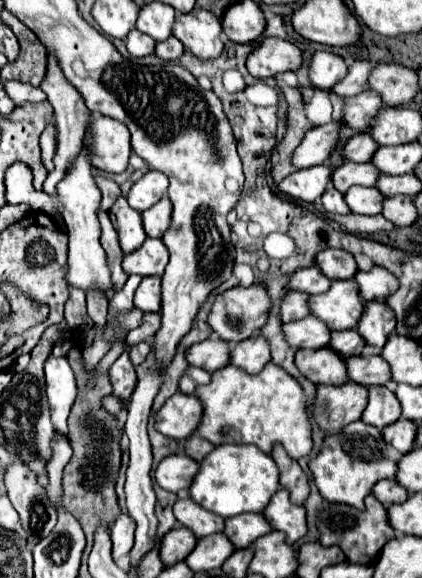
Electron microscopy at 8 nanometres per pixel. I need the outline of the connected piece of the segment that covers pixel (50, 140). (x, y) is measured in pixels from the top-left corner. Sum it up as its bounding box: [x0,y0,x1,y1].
[40,124,56,172]

